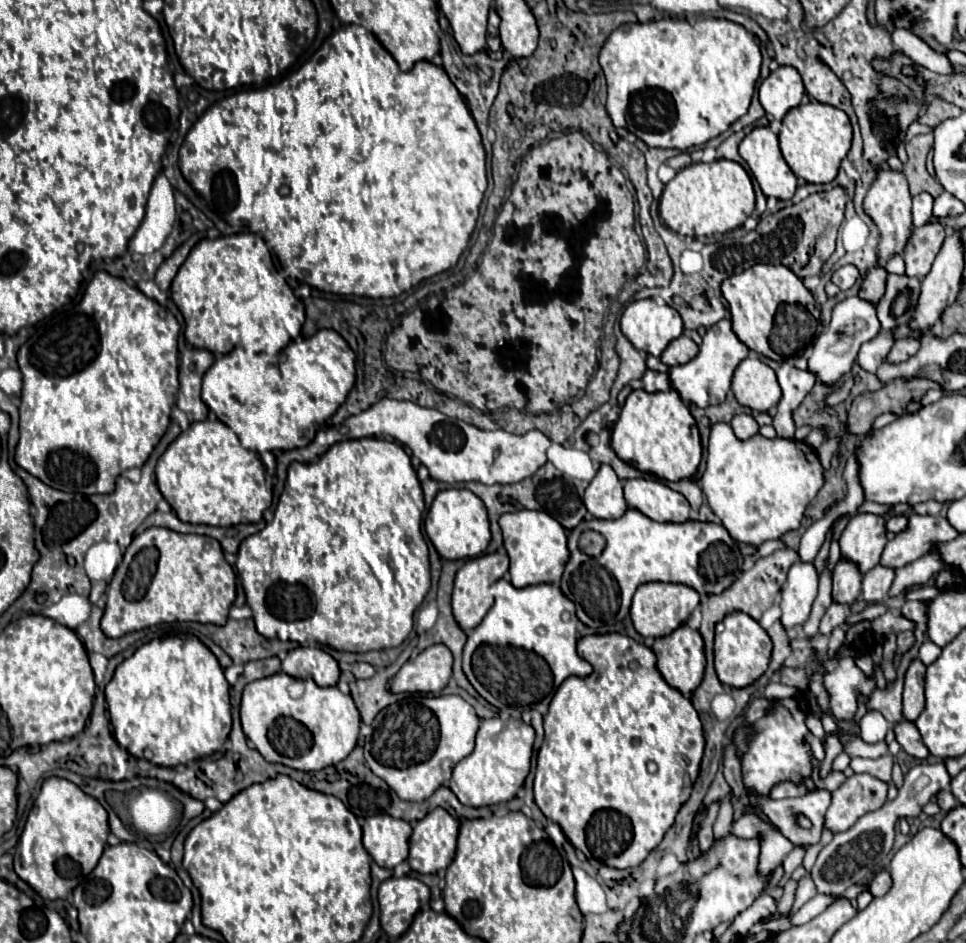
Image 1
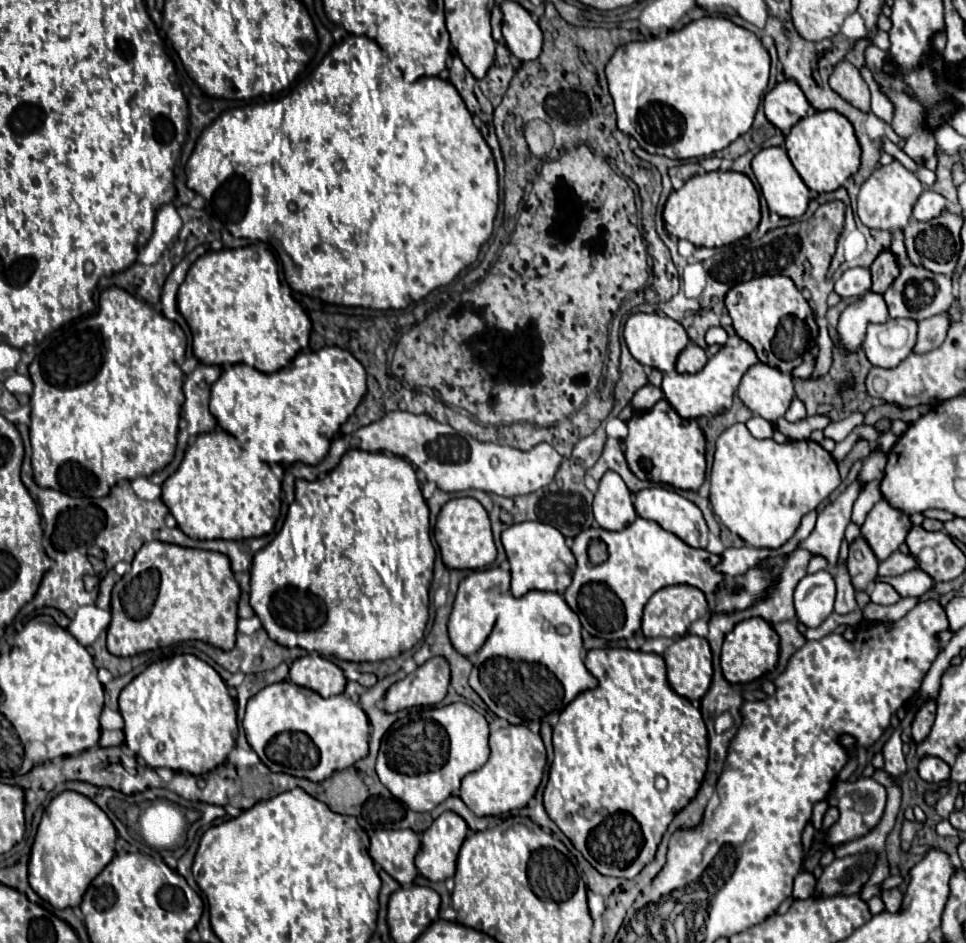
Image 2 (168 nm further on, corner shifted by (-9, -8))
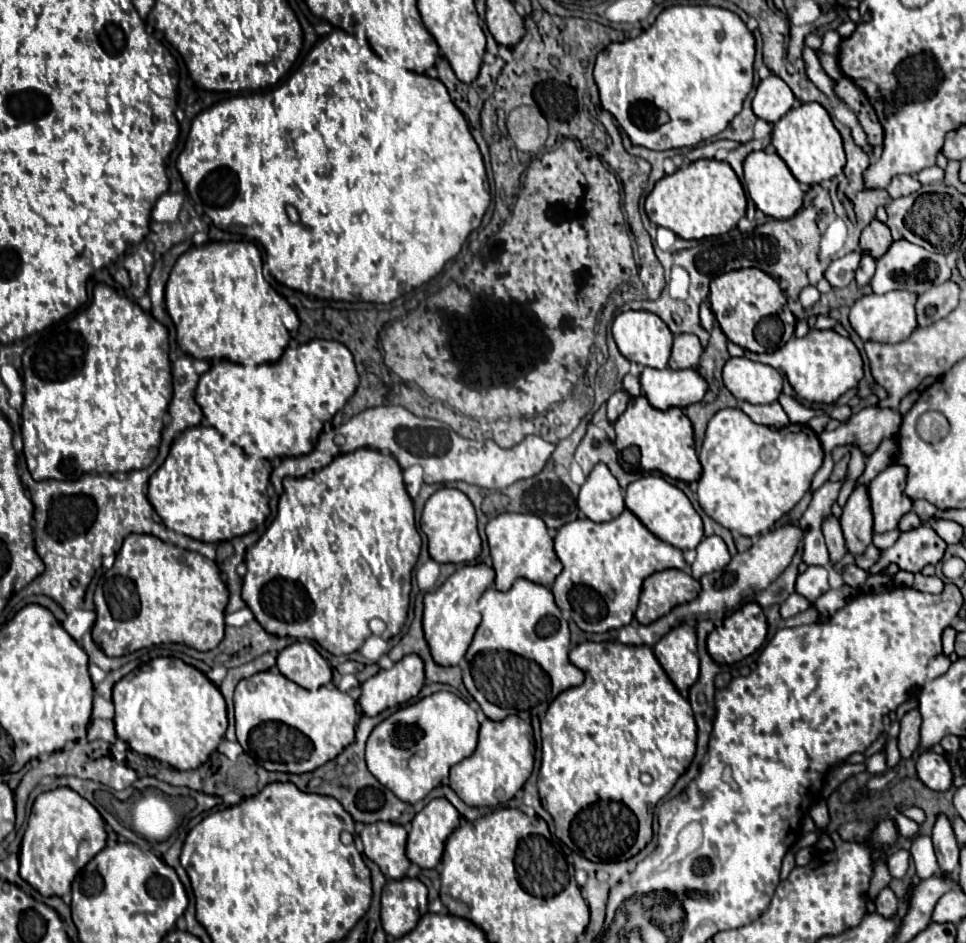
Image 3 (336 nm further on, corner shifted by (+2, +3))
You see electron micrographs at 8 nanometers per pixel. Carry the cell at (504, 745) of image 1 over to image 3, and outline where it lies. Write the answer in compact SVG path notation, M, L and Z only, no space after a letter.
M512 715L504 721L486 719L480 725L480 739L476 751L450 769L450 787L470 807L488 807L510 801L526 783L534 765L532 727L520 717Z

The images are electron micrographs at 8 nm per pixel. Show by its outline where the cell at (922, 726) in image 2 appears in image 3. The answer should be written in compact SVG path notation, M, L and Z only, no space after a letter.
M908 711L900 721L900 735L898 735L898 749L904 759L912 757L912 753L920 745L920 711Z

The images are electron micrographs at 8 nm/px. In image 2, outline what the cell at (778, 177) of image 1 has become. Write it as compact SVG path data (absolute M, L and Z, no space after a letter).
M771 146L771 148L759 150L755 154L751 166L753 166L753 172L755 172L759 186L763 186L763 198L767 200L767 206L771 212L785 216L785 218L799 218L805 214L807 204L809 204L809 188L805 186L805 182L801 180L801 176L793 168L785 148Z

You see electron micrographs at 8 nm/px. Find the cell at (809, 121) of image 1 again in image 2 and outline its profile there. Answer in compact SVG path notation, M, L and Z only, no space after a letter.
M835 110L815 112L813 116L799 120L787 134L785 148L787 148L787 154L789 154L795 170L807 184L807 188L811 188L815 192L837 190L859 168L861 148L859 148L855 130L853 130L851 122Z

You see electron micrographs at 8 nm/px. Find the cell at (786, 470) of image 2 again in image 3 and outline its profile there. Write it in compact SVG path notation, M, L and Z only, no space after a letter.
M722 409L710 419L698 457L702 463L702 477L698 481L696 495L702 511L730 531L738 531L746 537L758 537L788 515L810 489L814 473L822 467L824 449L818 435L808 425L786 425L774 431L766 425L748 421L740 409Z

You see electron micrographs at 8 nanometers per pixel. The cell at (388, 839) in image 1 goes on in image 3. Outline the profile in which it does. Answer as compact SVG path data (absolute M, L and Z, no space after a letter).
M378 821L366 825L360 833L364 855L372 859L380 871L390 879L404 879L410 867L406 857L406 829L402 825Z

